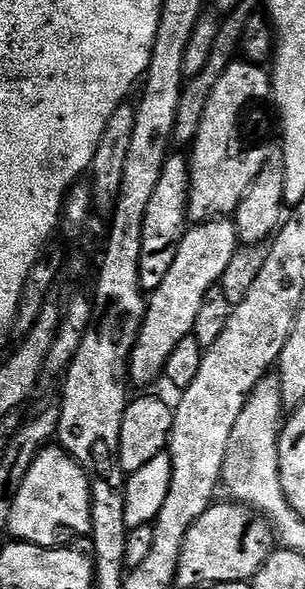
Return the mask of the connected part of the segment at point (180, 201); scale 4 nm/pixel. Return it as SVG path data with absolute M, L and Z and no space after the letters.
M178 153L167 156L161 169L161 181L157 181L157 189L153 189L153 197L149 200L149 209L145 209L145 229L141 237L141 285L144 292L156 291L165 281L165 273L169 273L173 261L177 257L177 249L181 245L183 235L189 230L187 213L187 194L189 193L189 177L191 169L186 158Z

